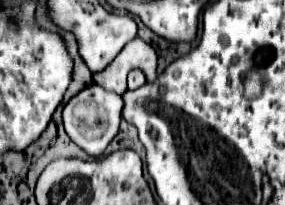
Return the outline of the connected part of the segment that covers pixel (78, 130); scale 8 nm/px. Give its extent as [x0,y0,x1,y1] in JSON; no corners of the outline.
[62,83,122,149]

